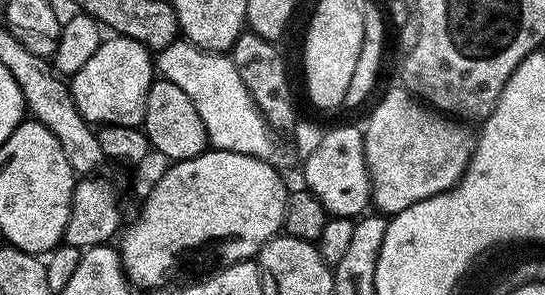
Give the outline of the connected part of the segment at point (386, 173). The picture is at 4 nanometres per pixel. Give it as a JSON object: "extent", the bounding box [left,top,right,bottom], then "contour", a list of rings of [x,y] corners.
{"extent":[363,87,473,215],"contour":[[[398,87],[399,89],[391,89],[379,101],[379,106],[371,113],[371,118],[368,119],[367,125],[363,129],[363,150],[365,151],[365,159],[367,160],[367,170],[371,176],[371,200],[374,208],[380,214],[394,215],[405,211],[413,203],[421,203],[425,199],[429,199],[438,193],[444,193],[447,189],[459,184],[459,180],[463,178],[463,173],[467,170],[467,165],[471,161],[473,152],[473,133],[470,133],[468,126],[462,120],[456,119],[450,115],[444,115],[426,104],[420,103],[406,88]]]}

